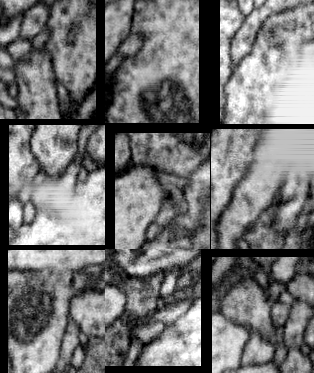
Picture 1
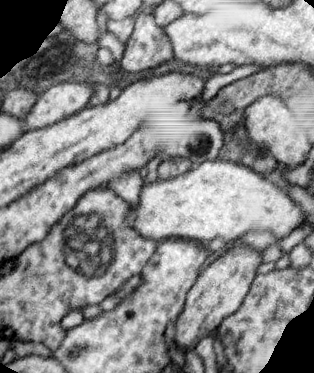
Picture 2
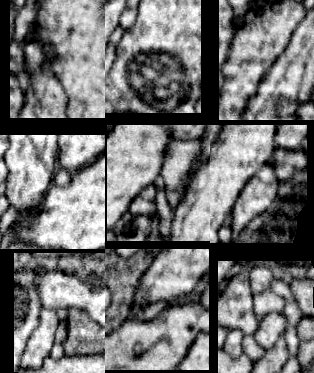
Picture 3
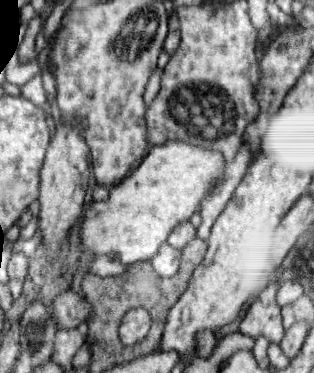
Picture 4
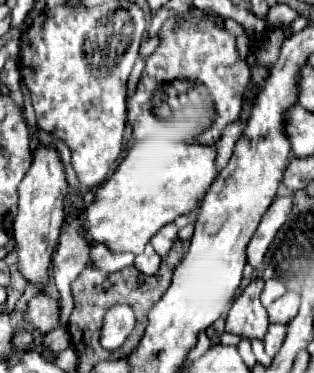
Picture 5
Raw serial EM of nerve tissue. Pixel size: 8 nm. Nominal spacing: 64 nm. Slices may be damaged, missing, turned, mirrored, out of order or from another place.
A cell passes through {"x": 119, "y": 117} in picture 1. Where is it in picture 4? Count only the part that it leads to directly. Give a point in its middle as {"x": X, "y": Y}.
{"x": 217, "y": 64}

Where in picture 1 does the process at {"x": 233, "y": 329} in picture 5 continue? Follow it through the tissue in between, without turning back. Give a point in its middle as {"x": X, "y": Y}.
{"x": 247, "y": 303}

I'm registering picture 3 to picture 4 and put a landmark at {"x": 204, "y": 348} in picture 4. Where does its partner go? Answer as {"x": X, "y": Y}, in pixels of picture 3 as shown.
{"x": 164, "y": 324}

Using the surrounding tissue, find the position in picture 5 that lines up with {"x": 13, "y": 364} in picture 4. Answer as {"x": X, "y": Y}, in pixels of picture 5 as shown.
{"x": 0, "y": 366}

